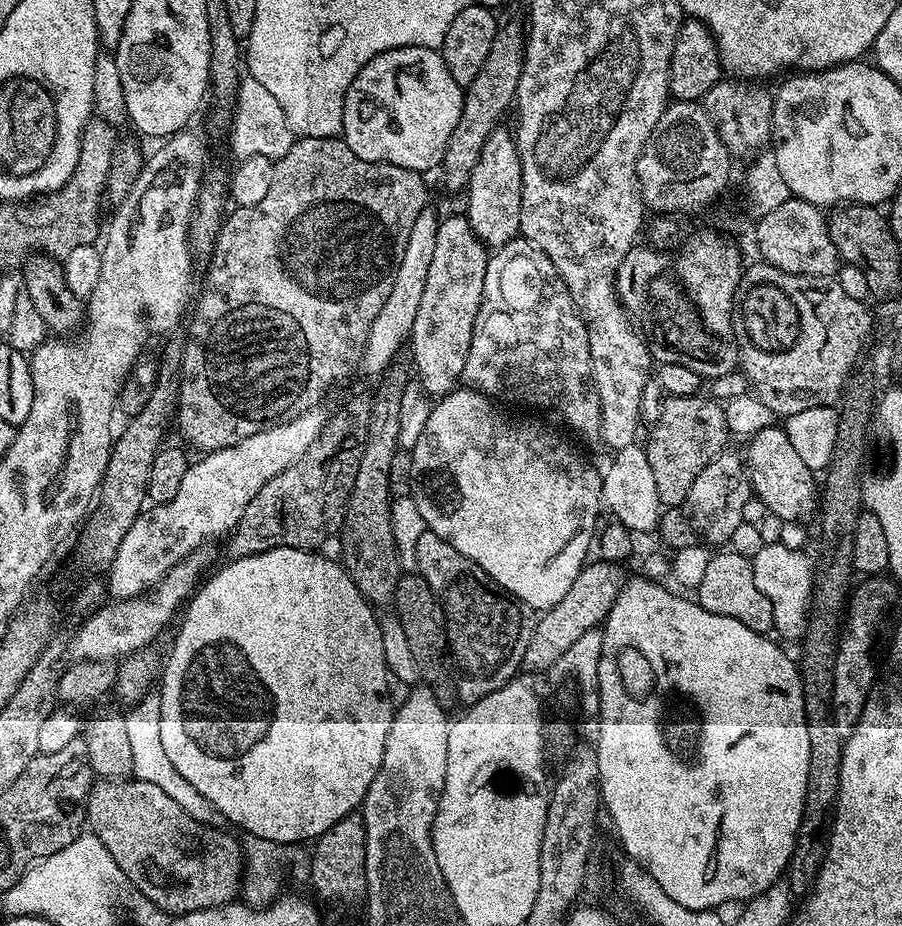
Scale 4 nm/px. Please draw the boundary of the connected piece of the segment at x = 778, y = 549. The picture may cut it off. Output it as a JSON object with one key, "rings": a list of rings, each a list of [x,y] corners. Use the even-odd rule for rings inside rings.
{"rings":[[[766,542],[751,559],[754,570],[754,586],[770,598],[774,606],[772,627],[781,641],[799,641],[807,630],[809,609],[812,602],[813,561],[803,556],[800,548],[791,548],[781,542]],[[784,639],[784,640],[783,640]]]}

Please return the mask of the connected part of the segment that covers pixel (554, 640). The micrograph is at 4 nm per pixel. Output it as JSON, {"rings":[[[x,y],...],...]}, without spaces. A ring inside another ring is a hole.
{"rings":[[[605,560],[589,561],[574,578],[562,601],[547,609],[536,622],[534,634],[526,648],[523,667],[547,671],[561,658],[562,654],[580,639],[582,634],[599,627],[609,610],[613,608],[617,594],[626,579],[619,563]]]}

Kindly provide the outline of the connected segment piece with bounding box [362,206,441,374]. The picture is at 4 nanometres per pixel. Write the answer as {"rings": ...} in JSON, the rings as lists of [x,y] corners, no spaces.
{"rings":[[[429,206],[418,214],[414,226],[410,230],[410,242],[406,242],[406,250],[400,259],[400,265],[394,278],[394,286],[390,290],[390,298],[378,310],[378,318],[374,318],[374,326],[370,326],[368,341],[364,347],[362,368],[373,374],[379,374],[393,363],[396,351],[409,339],[414,318],[418,314],[418,306],[422,306],[422,290],[426,290],[426,274],[430,262],[434,259],[434,240],[438,238],[441,217],[436,216],[435,207]]]}

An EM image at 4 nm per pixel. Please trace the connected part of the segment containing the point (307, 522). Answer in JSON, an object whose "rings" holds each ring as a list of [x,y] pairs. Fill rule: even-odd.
{"rings":[[[364,392],[352,396],[340,409],[329,415],[324,423],[324,429],[310,442],[306,454],[298,458],[282,474],[274,474],[270,482],[250,498],[246,510],[240,515],[240,521],[227,537],[228,545],[225,546],[225,557],[228,560],[237,560],[243,556],[262,554],[266,550],[275,548],[302,548],[305,550],[323,549],[323,544],[328,539],[335,537],[344,526],[344,511],[348,508],[348,499],[354,486],[354,478],[358,475],[358,465],[362,462],[362,450],[366,450],[366,438],[370,430],[370,410],[373,397]]]}

